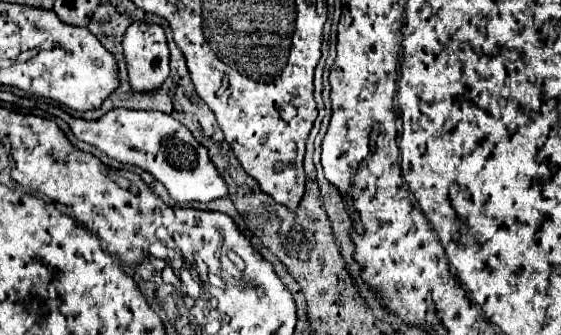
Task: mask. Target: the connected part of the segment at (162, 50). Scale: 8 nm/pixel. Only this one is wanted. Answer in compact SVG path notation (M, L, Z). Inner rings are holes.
M133 22L123 36L123 54L129 72L129 84L135 92L153 92L163 86L169 76L169 48L165 40L165 32L159 24Z

